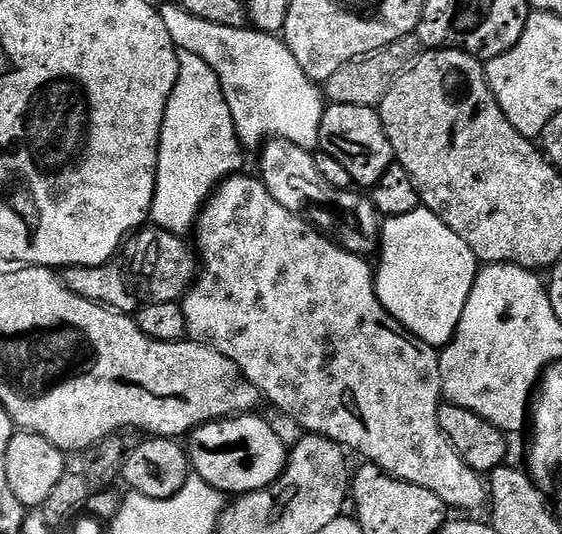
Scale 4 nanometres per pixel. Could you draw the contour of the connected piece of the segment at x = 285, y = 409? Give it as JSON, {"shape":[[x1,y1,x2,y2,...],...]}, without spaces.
{"shape":[[232,175,219,184,219,188,212,193,207,204,199,214,197,228,194,230,194,244,197,246,197,256,201,268,195,278,194,285,187,290,187,296,182,298,181,304,185,311,187,337,201,345,208,345,221,355,225,355,242,371,243,376,253,387,257,387,264,398,267,397,283,413,288,413,301,430,308,434,327,437,342,445,352,453,360,453,364,462,376,465,377,468,396,477,398,481,413,483,417,487,425,487,425,491,433,491,437,499,441,499,452,510,484,508,489,497,489,489,484,478,475,473,457,455,457,451,449,443,447,436,441,431,437,423,439,406,441,404,441,386,439,384,439,362,437,353,430,345,420,343,412,337,398,321,394,321,385,311,383,304,375,294,375,279,372,266,367,266,368,258,352,251,334,245,327,237,322,237,307,221,302,221,291,207,277,203,273,195,265,187,265,183,258,176,243,177]]}

